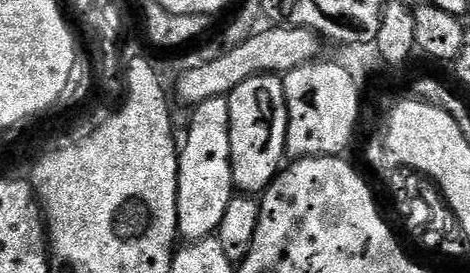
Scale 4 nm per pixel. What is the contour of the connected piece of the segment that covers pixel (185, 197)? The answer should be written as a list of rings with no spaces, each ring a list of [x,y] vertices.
[[[229,97],[204,100],[193,107],[190,127],[186,130],[186,143],[178,152],[178,187],[176,212],[178,233],[186,242],[209,238],[217,231],[228,204],[236,197],[232,176],[232,144],[228,128]]]

